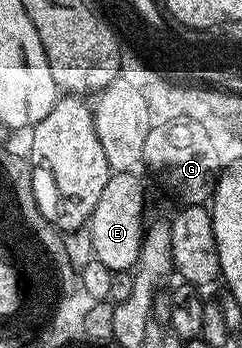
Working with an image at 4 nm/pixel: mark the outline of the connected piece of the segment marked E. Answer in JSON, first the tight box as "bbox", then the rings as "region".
{"bbox":[88,172,146,272],"region":[[[134,172],[111,173],[108,185],[96,203],[96,212],[92,212],[88,223],[94,257],[113,272],[133,271],[139,265],[138,253],[144,233],[142,209],[146,206],[146,190],[136,175]]]}

